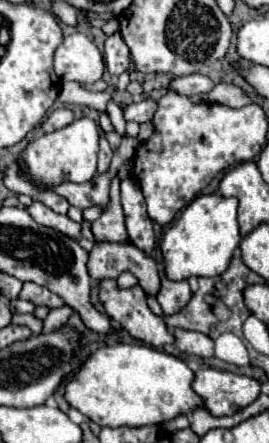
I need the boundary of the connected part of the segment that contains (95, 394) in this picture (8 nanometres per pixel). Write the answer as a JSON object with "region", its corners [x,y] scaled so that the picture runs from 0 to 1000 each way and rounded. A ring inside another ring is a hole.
{"region":[[[546,779],[368,783],[242,869],[242,901],[375,964],[524,964],[613,955],[717,928],[747,905],[710,878],[717,837],[658,806]]]}

